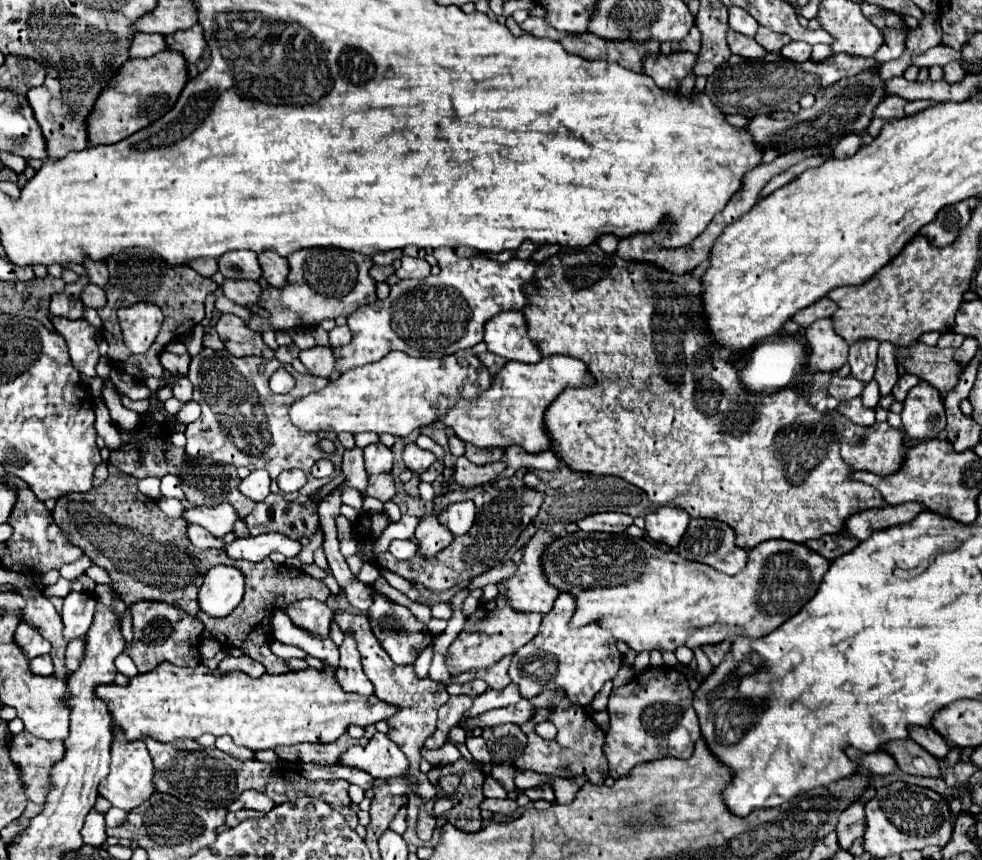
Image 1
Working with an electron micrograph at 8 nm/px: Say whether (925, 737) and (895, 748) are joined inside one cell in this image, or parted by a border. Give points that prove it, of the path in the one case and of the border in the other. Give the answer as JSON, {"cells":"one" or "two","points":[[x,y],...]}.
{"cells":"two","points":[[909,738],[912,741],[918,743],[920,747],[923,747],[928,753],[930,753],[930,755],[937,757],[937,760],[939,761]]}

